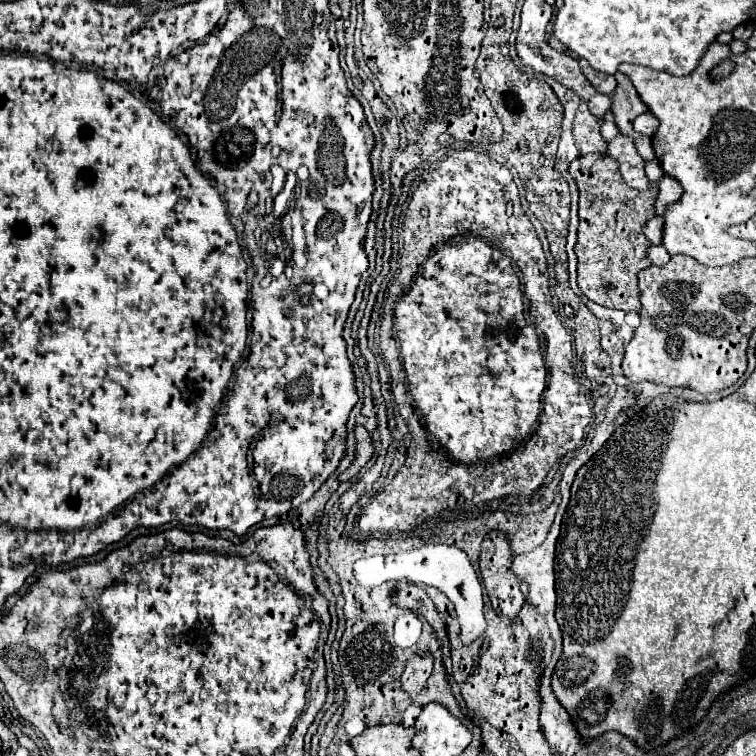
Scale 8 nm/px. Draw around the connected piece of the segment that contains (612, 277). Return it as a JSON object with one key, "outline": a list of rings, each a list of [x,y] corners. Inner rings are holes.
{"outline":[[[587,154],[579,156],[571,162],[569,172],[579,188],[579,234],[575,244],[577,254],[577,284],[581,292],[593,300],[595,304],[601,304],[605,308],[615,308],[623,312],[639,312],[639,286],[637,286],[637,272],[651,266],[649,258],[645,256],[645,250],[651,246],[651,242],[643,234],[643,224],[655,216],[655,198],[657,198],[657,184],[651,182],[649,190],[641,194],[641,190],[633,190],[625,186],[617,160],[609,154]]]}

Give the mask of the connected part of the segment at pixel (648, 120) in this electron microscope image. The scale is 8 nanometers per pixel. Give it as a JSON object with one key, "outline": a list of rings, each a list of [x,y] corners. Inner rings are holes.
{"outline":[[[645,112],[645,114],[641,114],[641,116],[635,118],[635,130],[641,132],[641,134],[645,134],[645,136],[653,136],[655,130],[657,130],[657,126],[659,126],[659,120],[651,112]]]}

